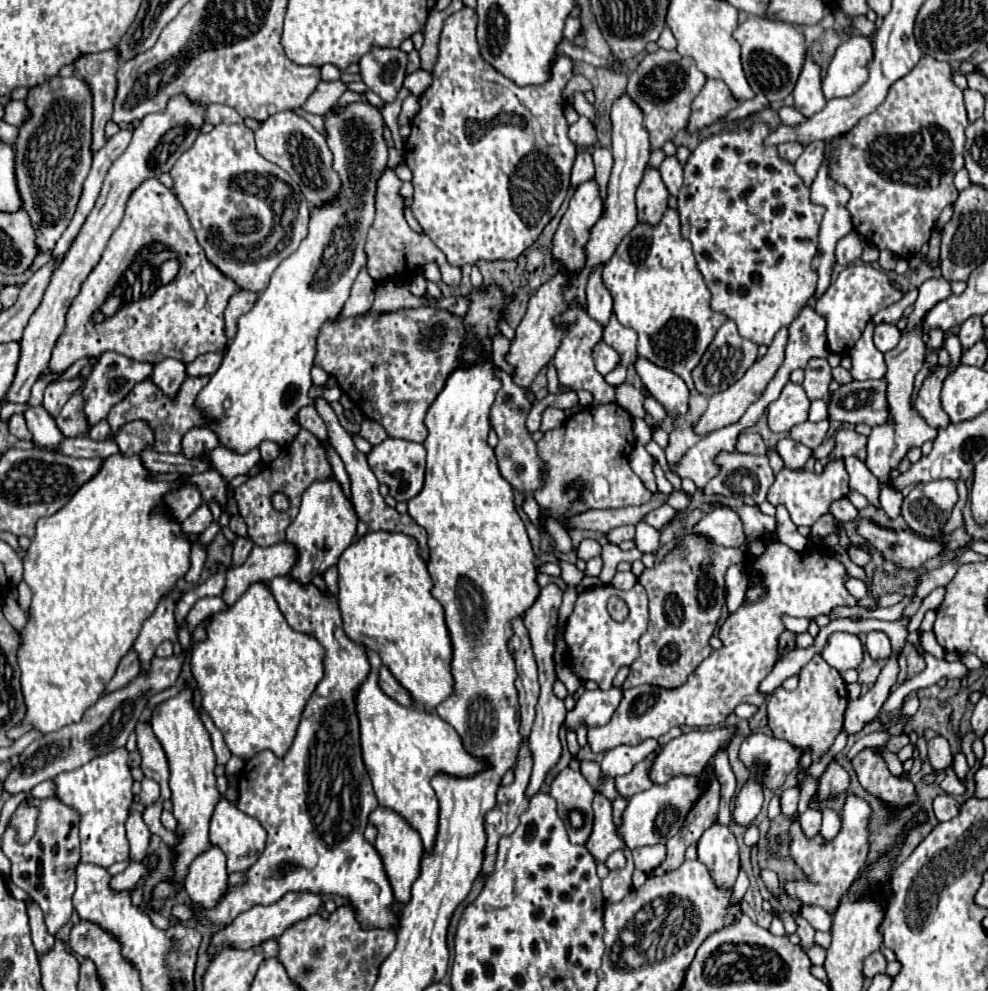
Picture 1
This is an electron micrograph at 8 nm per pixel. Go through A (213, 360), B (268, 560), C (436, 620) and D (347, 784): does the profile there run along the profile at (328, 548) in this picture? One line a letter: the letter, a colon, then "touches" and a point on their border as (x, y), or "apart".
A: apart
B: touches (297, 554)
C: touches (343, 550)
D: touches (299, 580)

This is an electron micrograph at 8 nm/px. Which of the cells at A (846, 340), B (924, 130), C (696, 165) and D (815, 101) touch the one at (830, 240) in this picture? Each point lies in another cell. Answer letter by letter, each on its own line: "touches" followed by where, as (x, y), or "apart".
A: touches (825, 290)
B: touches (849, 198)
C: touches (818, 238)
D: apart

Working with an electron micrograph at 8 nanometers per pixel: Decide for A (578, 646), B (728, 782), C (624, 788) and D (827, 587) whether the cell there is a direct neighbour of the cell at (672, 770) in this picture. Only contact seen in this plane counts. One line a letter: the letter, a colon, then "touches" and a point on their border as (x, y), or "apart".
A: apart
B: touches (716, 753)
C: touches (649, 768)
D: touches (707, 728)

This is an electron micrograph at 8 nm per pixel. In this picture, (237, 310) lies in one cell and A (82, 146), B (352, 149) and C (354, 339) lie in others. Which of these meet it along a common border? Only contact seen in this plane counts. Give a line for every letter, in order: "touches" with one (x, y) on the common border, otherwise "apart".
A: apart
B: touches (239, 318)
C: apart

